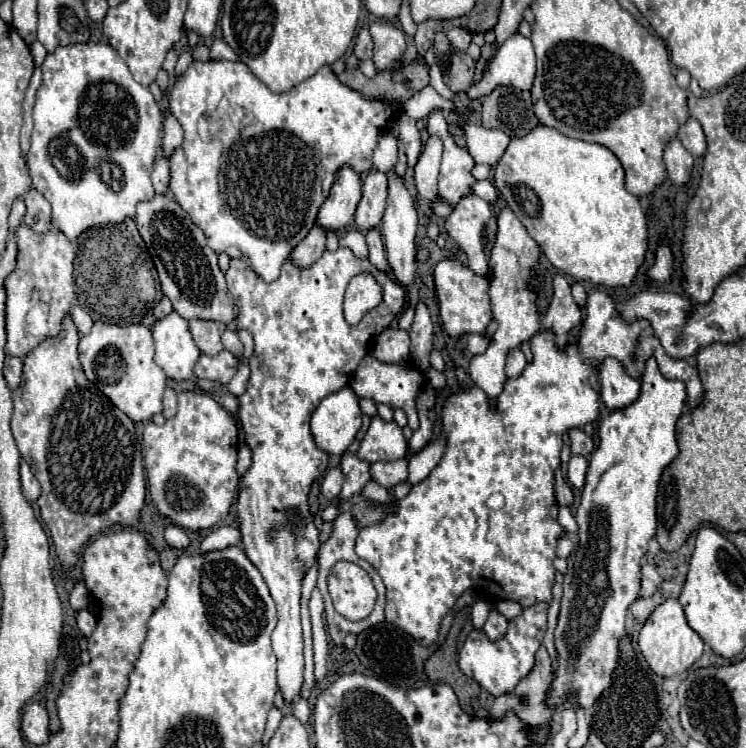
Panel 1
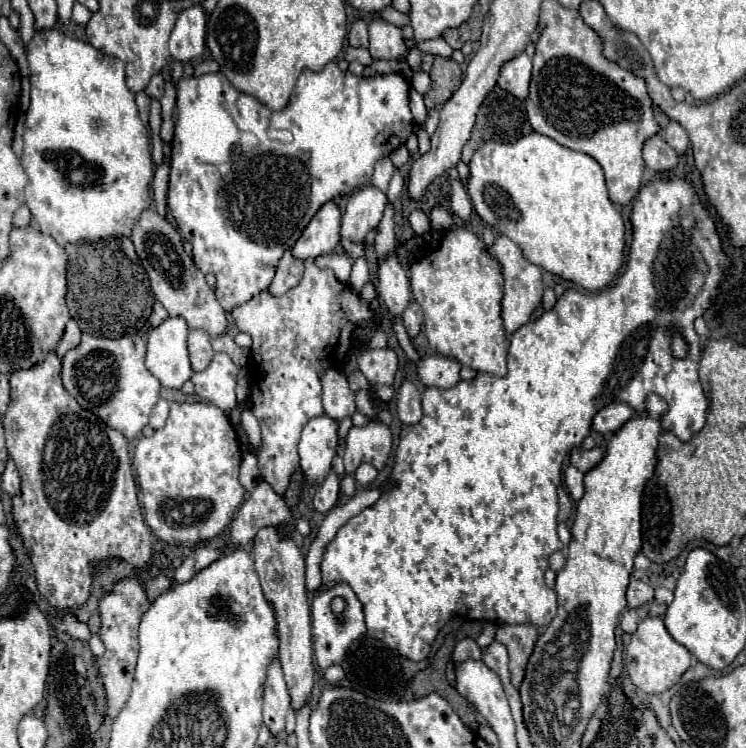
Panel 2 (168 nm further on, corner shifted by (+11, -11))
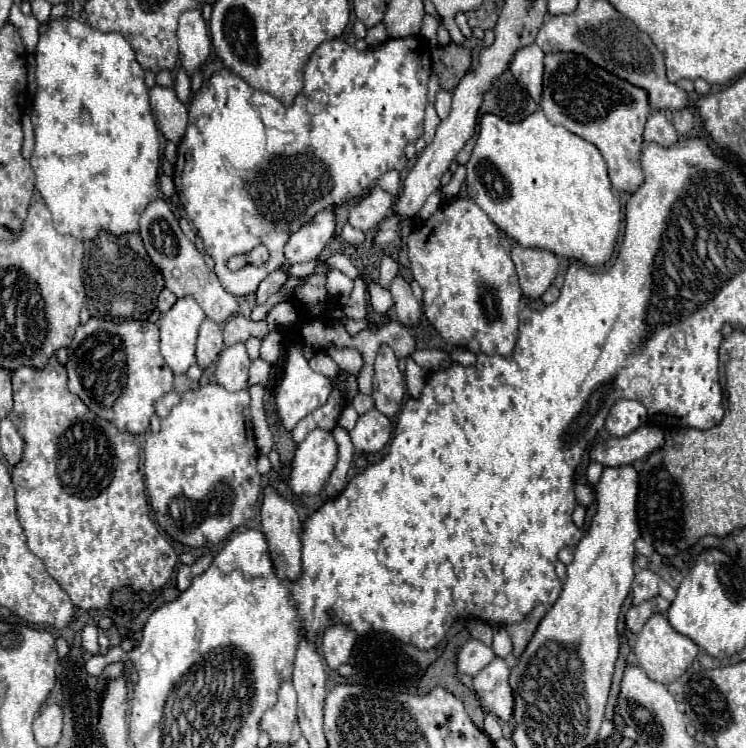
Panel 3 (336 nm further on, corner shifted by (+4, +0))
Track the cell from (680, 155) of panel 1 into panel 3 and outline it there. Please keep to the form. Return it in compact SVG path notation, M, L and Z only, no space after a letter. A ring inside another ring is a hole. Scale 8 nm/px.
M663 110L659 112L651 112L645 124L645 132L643 132L643 140L645 142L657 142L661 146L671 146L677 144L679 134L675 130L675 126L669 122L669 118L665 116Z

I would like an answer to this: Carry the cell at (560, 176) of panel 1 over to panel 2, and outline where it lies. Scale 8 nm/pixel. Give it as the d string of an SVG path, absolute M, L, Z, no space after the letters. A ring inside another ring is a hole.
M540 133L526 135L514 145L488 141L470 161L466 189L474 201L478 217L500 235L510 237L518 247L522 247L524 257L530 263L546 269L548 273L560 275L588 291L598 291L608 287L622 269L626 243L624 221L608 197L602 167L590 155L562 147L554 139Z

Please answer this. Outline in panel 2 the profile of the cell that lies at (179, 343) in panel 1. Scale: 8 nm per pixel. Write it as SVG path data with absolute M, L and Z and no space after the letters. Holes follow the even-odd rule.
M168 317L148 331L146 367L162 387L180 389L192 377L186 335L188 325L180 317Z

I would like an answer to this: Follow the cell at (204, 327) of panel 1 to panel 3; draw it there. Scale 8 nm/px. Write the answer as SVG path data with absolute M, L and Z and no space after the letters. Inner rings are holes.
M205 318L199 328L199 338L197 338L197 364L203 370L209 368L219 358L223 348L225 348L225 344L223 344L221 326L217 322Z

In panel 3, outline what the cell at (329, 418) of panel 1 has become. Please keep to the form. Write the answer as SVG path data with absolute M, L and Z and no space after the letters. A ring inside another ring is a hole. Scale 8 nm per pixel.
M315 428L295 450L289 474L291 490L295 494L315 496L325 486L335 464L337 444L333 434Z

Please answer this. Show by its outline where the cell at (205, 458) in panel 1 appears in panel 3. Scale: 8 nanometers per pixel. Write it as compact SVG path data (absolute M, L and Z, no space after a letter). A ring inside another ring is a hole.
M207 384L197 390L185 392L181 398L177 392L169 392L159 402L155 402L155 412L149 418L149 422L154 432L152 430L147 432L144 443L142 438L137 438L141 441L141 444L139 443L139 472L145 484L149 516L153 520L152 513L155 514L161 528L173 540L185 546L193 546L193 548L215 546L221 540L225 540L233 532L233 528L245 524L247 520L255 516L255 504L261 494L261 474L257 472L259 452L253 438L247 390L227 392L219 384Z

